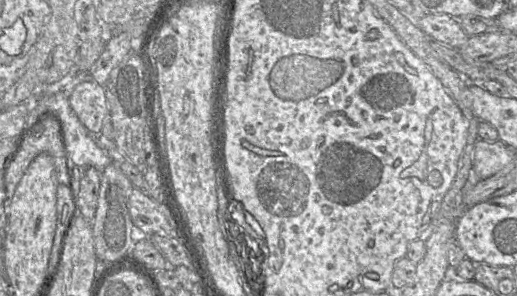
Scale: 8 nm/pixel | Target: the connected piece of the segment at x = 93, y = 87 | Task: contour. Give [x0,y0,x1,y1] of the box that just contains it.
[69,77,108,134]

